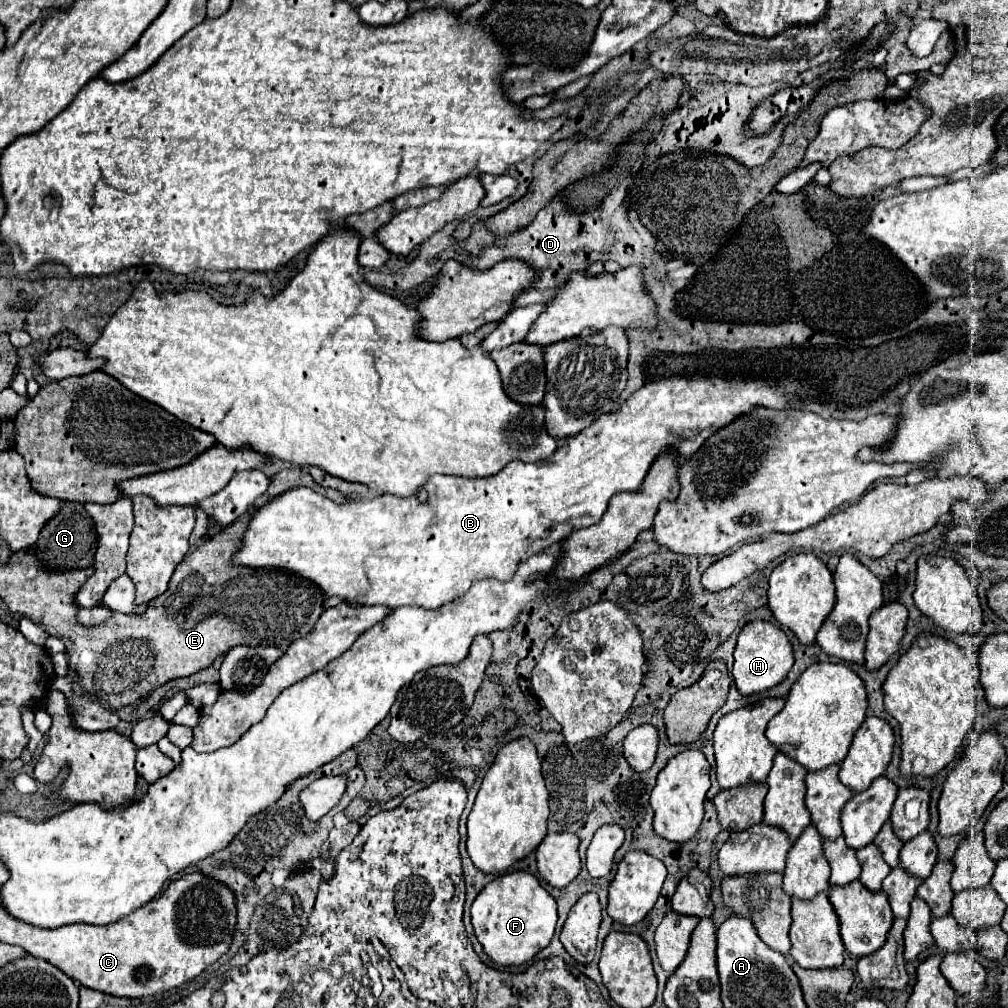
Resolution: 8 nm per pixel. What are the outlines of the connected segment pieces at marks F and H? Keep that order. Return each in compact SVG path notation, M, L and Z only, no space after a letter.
M528 872L498 876L476 896L472 904L472 926L484 952L500 966L522 966L544 950L556 928L556 900Z
M754 620L742 628L734 650L734 668L732 668L734 684L742 696L750 696L750 694L758 694L774 688L786 678L792 664L794 664L792 644L788 642L786 634L778 626L770 622Z

